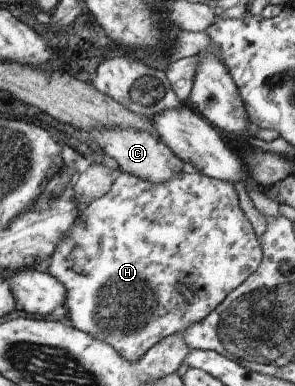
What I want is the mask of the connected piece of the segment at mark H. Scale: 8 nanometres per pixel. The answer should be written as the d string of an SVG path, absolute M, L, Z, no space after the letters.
M182 171L173 180L165 184L157 184L137 178L135 174L122 172L113 188L109 190L109 194L105 194L103 198L80 210L80 217L72 226L71 232L67 234L67 238L61 240L59 248L52 254L51 263L46 272L52 274L53 278L60 279L67 287L68 294L64 307L68 312L68 324L76 327L77 330L85 331L85 334L92 334L93 338L109 343L109 346L116 347L126 359L129 359L129 362L139 362L152 346L163 341L165 337L182 333L192 323L201 322L207 318L232 290L243 285L260 268L263 261L259 238L241 210L239 195L233 183L209 178L201 173L189 174Z

